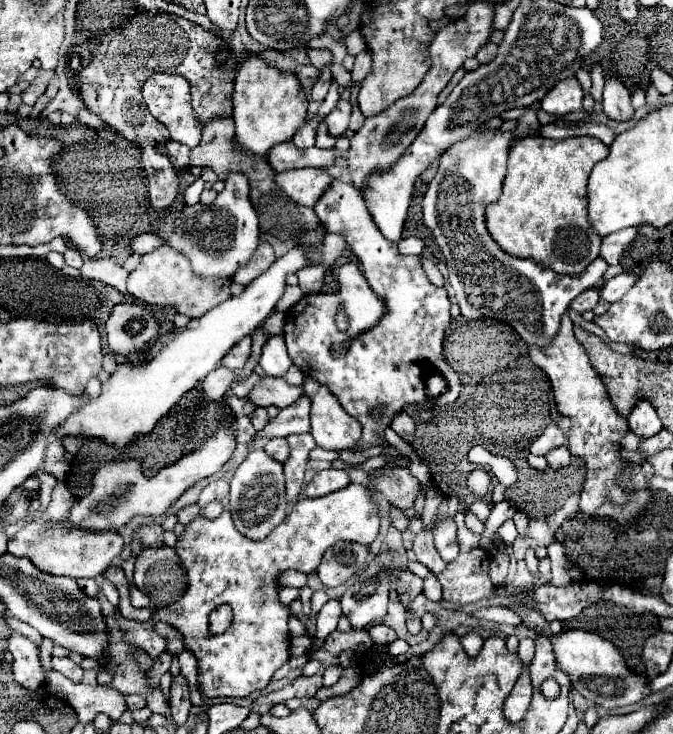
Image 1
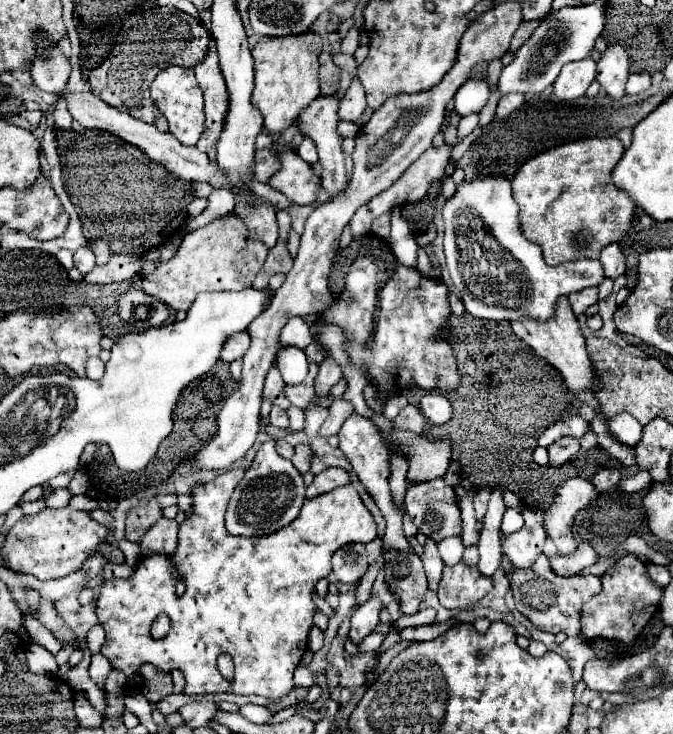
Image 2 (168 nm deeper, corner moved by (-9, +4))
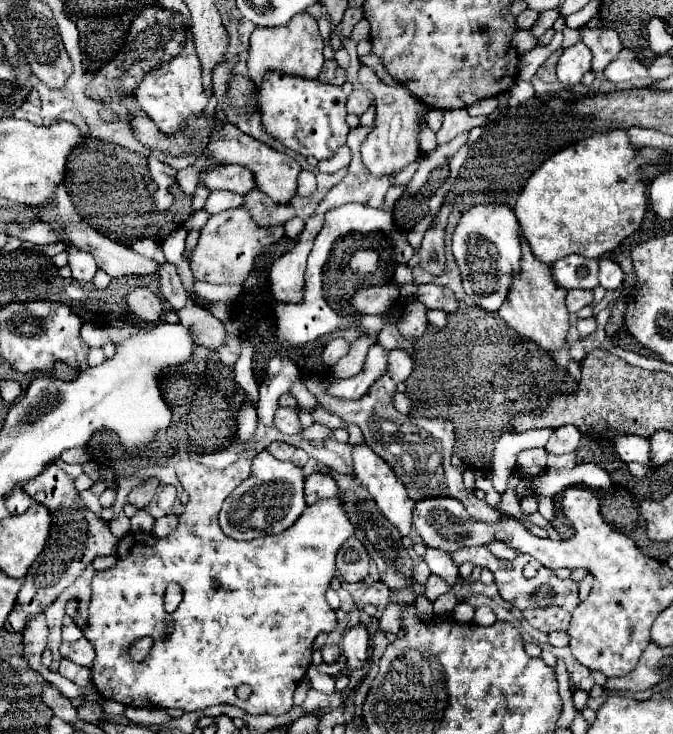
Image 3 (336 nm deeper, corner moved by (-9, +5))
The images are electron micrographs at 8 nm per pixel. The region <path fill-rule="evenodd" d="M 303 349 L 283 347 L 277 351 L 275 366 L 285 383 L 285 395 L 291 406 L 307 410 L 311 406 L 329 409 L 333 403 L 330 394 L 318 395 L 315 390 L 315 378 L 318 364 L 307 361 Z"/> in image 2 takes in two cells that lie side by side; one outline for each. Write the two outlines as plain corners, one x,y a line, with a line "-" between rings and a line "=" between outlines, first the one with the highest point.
283,347
277,351
275,366
285,383
285,386
296,386
306,380
309,372
309,361
303,349
=
309,362
309,372
306,380
296,386
285,386
285,395
291,403
291,406
307,410
311,406
323,407
329,409
333,403
330,394
318,395
315,390
315,378
318,374
318,364

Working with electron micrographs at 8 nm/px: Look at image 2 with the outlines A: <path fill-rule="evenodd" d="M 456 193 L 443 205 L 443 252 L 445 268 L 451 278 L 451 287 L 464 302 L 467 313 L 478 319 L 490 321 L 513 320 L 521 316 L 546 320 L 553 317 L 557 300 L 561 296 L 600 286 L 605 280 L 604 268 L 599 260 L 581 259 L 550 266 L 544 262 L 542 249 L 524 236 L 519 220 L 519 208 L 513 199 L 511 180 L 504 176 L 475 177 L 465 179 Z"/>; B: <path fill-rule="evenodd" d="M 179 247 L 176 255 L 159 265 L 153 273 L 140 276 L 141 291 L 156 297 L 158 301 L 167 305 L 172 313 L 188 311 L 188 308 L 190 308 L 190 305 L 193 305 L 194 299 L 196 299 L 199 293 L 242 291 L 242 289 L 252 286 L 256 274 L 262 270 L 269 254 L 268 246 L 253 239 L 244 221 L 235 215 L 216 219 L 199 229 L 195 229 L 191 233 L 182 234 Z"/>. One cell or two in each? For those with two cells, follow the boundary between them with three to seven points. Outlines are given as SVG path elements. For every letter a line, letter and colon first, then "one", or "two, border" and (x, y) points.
A: one
B: one

